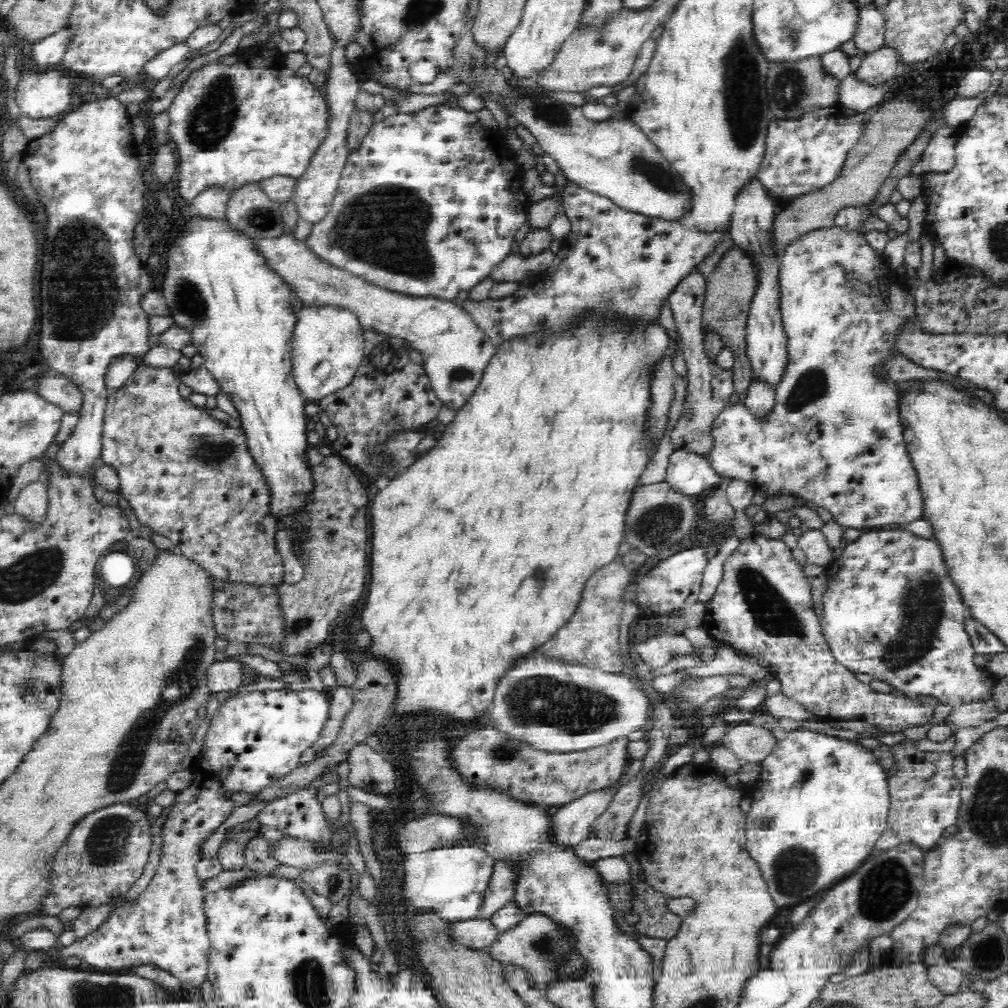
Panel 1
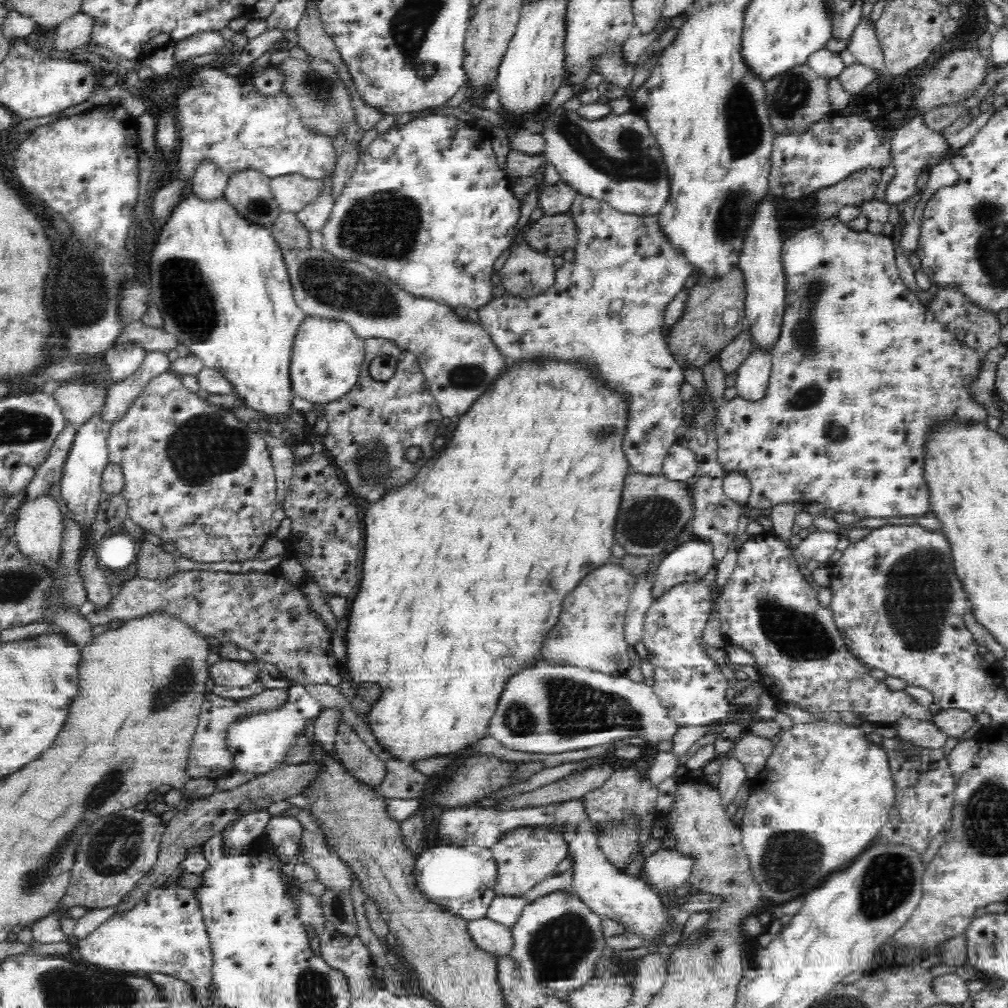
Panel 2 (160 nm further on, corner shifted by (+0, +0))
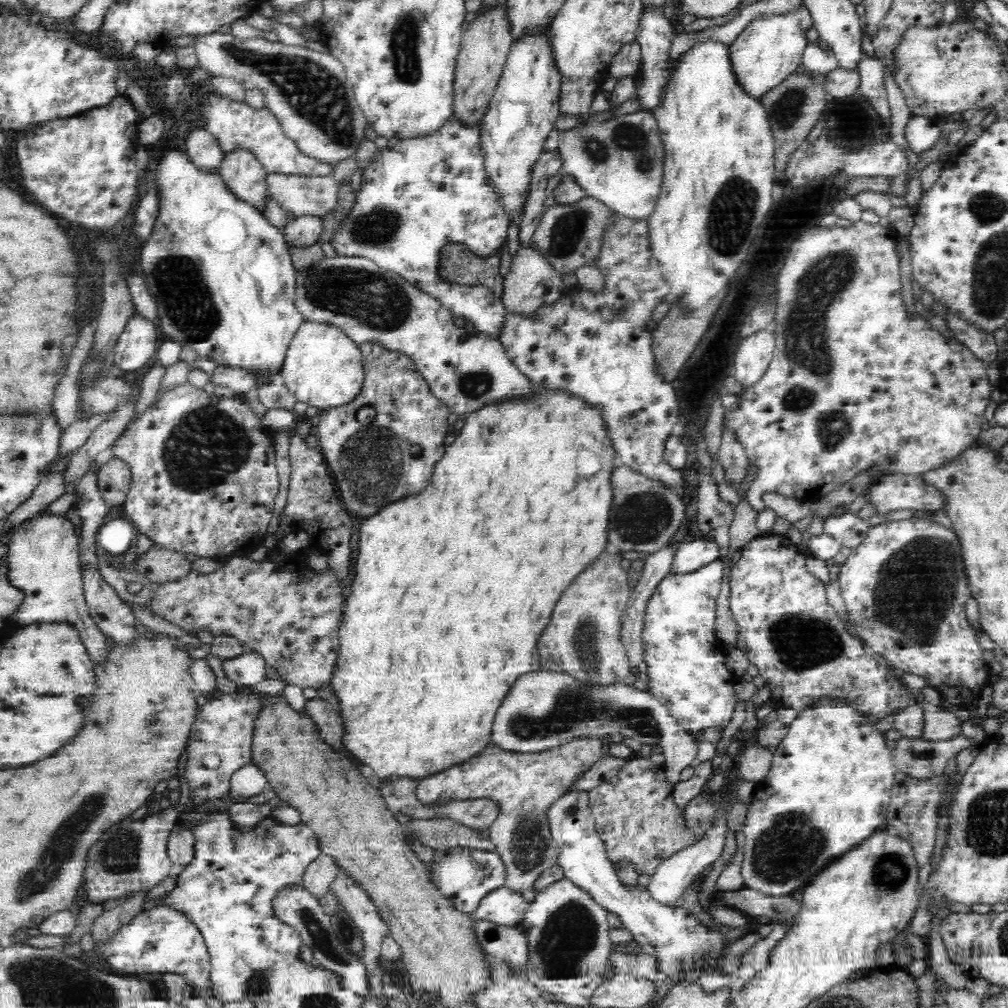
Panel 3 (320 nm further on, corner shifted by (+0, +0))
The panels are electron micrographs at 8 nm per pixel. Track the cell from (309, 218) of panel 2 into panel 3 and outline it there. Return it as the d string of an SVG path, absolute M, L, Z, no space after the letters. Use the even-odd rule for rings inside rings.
M290 216L290 220L284 226L283 236L286 244L290 243L298 247L310 246L317 244L321 239L324 226L325 222L321 216Z

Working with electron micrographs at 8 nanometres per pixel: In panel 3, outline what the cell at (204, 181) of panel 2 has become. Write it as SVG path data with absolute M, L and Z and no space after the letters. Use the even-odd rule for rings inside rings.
M194 128L186 138L186 155L189 161L204 174L219 174L224 155L217 140L205 132Z

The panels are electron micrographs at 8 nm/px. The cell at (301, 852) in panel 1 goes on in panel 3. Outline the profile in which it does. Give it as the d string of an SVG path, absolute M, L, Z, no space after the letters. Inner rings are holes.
M342 868L337 869L336 876L334 880L331 880L329 892L334 895L334 898L344 908L356 927L362 931L364 946L362 962L364 963L364 967L366 967L366 974L368 974L368 985L370 985L370 991L380 999L383 995L382 966L380 966L381 940L385 934L389 933L389 930L380 918L378 909L371 901L368 893L362 887L358 886L357 882L350 875L346 874L346 871L342 870Z

